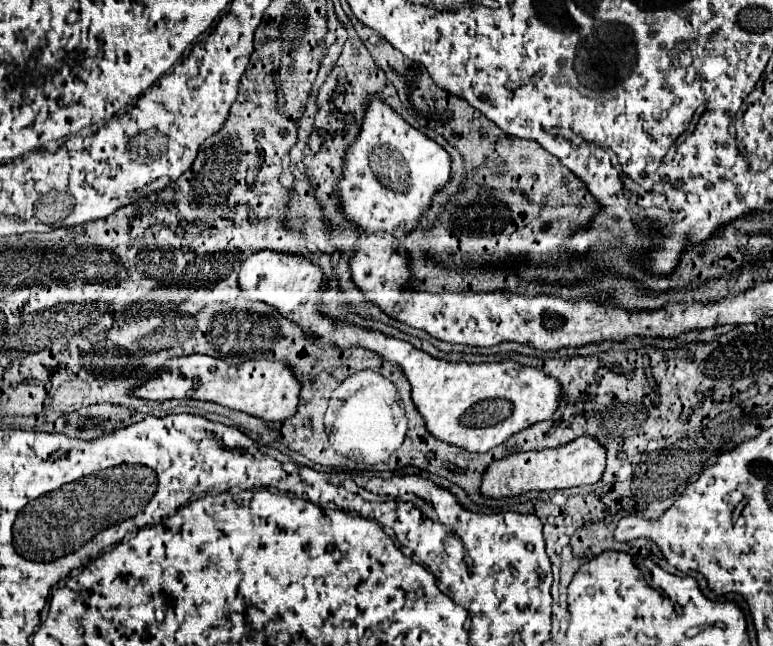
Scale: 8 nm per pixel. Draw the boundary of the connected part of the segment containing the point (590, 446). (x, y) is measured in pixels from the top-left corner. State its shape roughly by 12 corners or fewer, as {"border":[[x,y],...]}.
{"border":[[577,438],[491,462],[485,498],[595,484],[605,448]]}

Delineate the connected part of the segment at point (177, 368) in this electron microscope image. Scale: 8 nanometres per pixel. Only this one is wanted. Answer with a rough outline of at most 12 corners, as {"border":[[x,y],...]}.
{"border":[[193,354],[133,392],[193,398],[267,422],[297,410],[281,362]]}

